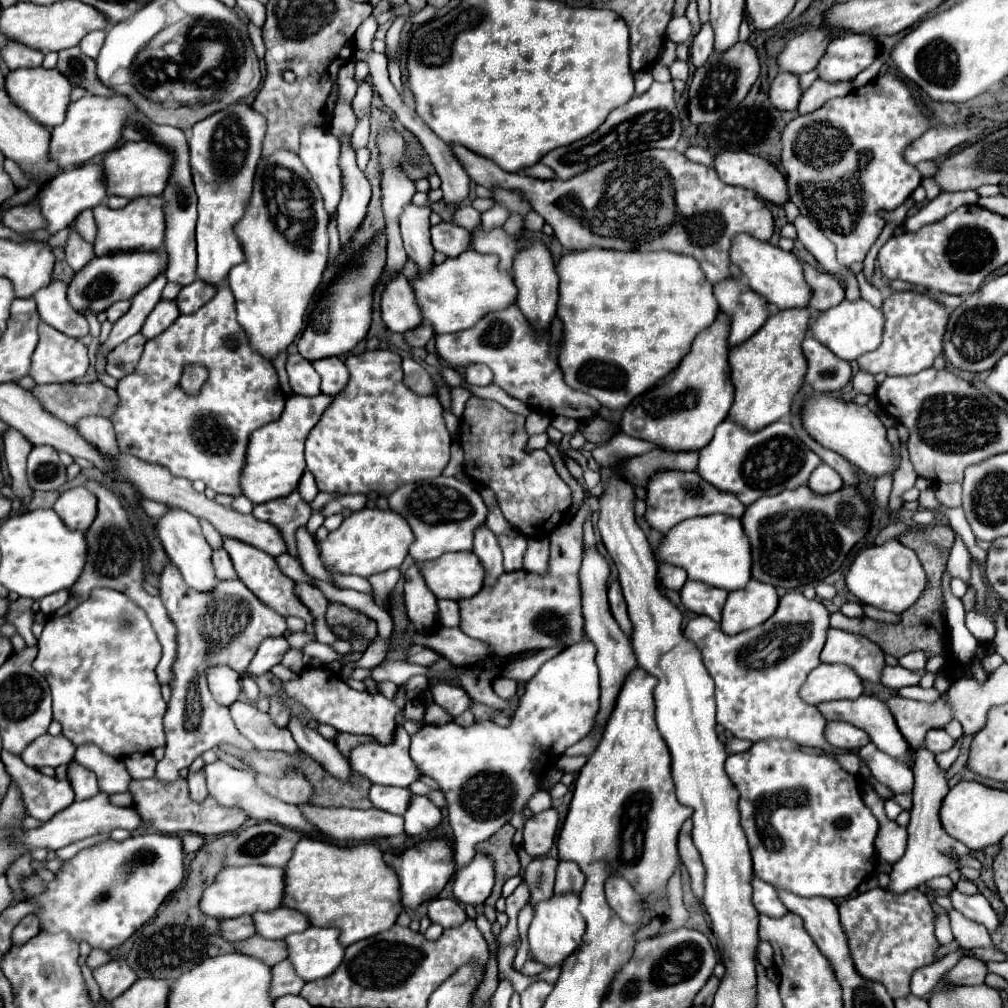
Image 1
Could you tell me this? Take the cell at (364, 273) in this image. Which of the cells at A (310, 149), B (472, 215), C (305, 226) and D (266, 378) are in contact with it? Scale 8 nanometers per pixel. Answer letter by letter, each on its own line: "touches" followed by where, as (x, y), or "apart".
A: apart
B: apart
C: touches (310, 311)
D: apart

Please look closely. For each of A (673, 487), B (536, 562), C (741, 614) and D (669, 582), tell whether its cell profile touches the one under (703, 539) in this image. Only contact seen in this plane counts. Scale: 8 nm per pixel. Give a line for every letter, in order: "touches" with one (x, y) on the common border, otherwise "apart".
A: touches (701, 515)
B: apart
C: touches (741, 587)
D: touches (676, 565)

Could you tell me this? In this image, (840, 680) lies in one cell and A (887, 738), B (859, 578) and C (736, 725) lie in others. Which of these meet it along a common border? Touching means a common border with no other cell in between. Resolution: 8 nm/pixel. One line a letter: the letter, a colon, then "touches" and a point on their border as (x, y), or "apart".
A: touches (839, 699)
B: apart
C: touches (804, 684)

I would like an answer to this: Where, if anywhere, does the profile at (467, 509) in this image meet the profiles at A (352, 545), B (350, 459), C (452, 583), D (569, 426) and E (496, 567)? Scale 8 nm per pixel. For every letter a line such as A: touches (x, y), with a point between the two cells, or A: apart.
A: touches (407, 524)
B: touches (414, 481)
C: touches (445, 553)
D: apart
E: touches (473, 534)

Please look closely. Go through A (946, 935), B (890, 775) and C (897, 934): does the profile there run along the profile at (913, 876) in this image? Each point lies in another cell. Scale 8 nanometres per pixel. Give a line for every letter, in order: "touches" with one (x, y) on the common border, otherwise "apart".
A: apart
B: touches (913, 779)
C: touches (900, 894)

